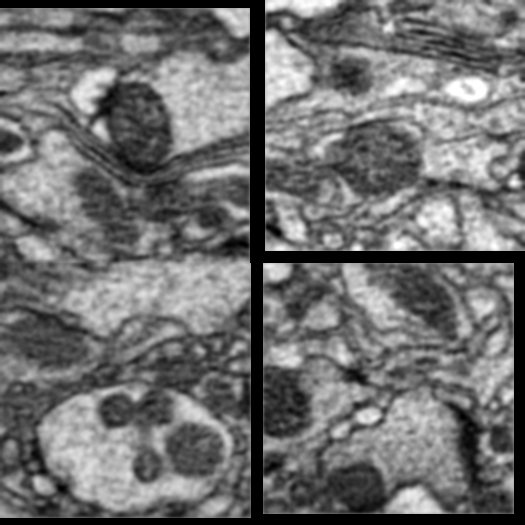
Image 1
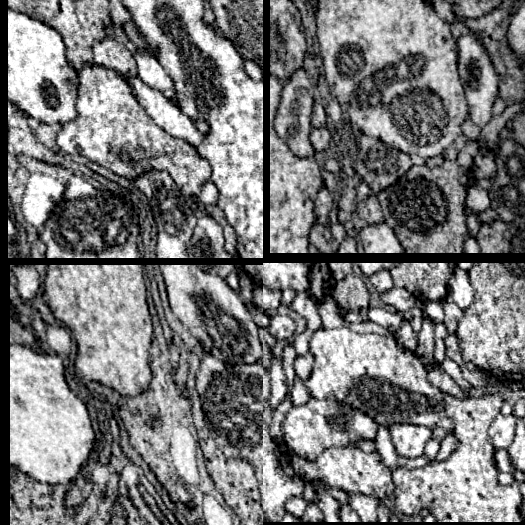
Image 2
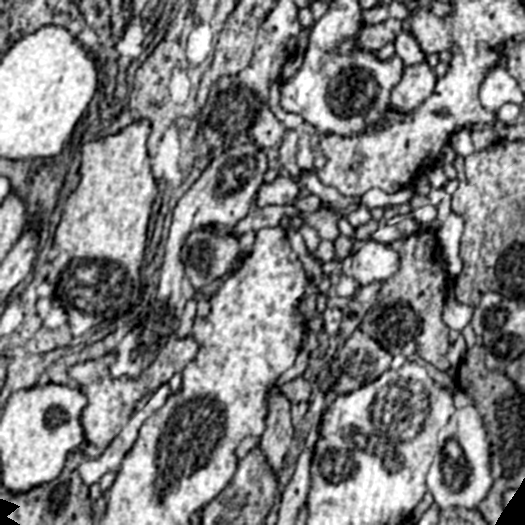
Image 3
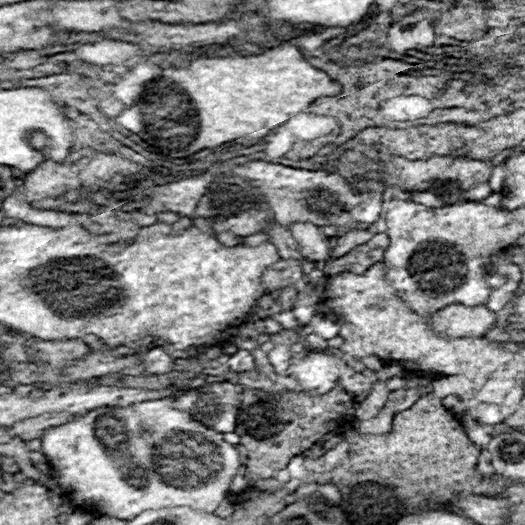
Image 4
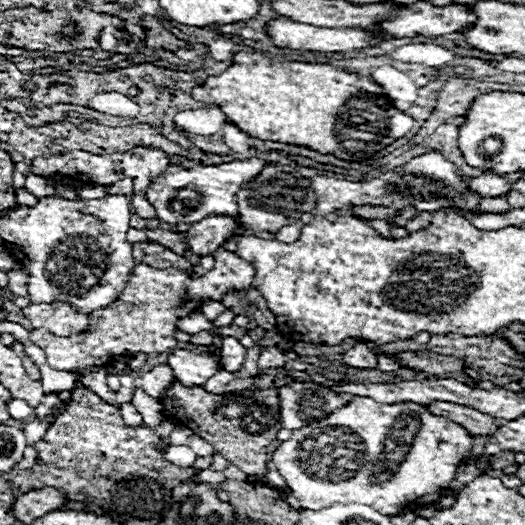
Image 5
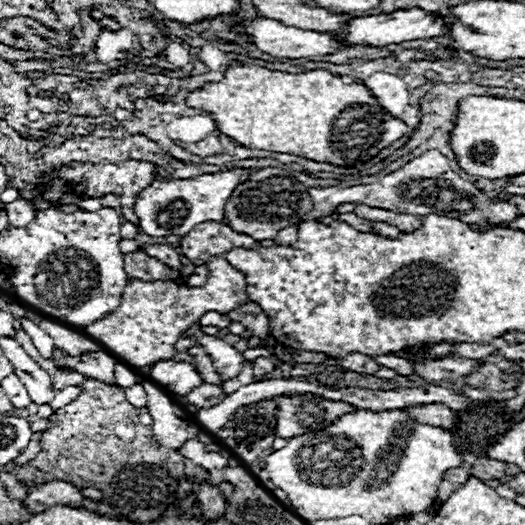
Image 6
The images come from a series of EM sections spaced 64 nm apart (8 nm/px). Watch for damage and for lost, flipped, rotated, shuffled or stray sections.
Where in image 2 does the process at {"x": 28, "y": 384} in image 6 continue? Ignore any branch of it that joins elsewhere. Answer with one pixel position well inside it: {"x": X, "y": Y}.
{"x": 502, "y": 428}

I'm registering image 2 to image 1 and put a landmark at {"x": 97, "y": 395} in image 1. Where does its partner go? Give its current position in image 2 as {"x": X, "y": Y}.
{"x": 329, "y": 53}

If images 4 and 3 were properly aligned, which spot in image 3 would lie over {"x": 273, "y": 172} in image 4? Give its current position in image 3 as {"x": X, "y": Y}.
{"x": 195, "y": 196}

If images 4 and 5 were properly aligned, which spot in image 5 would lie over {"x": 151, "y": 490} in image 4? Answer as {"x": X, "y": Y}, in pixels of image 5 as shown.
{"x": 363, "y": 486}

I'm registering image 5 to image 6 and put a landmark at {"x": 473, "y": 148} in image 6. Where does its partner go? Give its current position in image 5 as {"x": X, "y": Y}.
{"x": 476, "y": 144}

